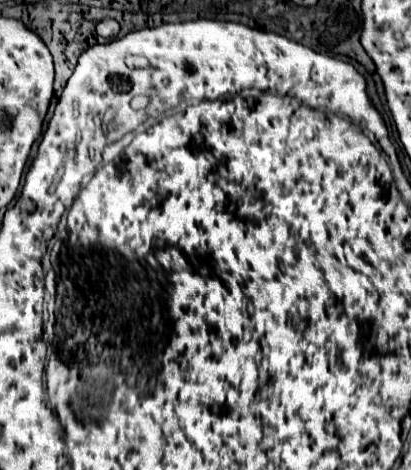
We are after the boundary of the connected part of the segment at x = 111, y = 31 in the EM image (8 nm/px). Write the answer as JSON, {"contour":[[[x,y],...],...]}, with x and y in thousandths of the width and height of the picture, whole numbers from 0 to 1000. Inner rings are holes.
{"contour":[[[255,38],[236,51],[236,72],[251,77],[251,81],[280,81],[290,72],[290,51],[285,43],[270,43],[270,38]]]}

